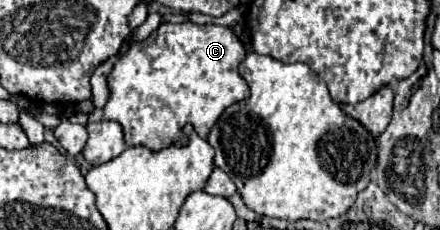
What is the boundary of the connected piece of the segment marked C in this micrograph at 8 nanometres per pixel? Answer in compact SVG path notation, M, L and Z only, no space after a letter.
M161 23L147 39L135 41L131 49L113 65L107 75L109 99L103 107L103 121L115 121L123 127L127 147L147 147L161 151L171 145L183 147L189 143L185 125L191 125L201 139L207 139L211 127L217 123L221 113L249 95L247 83L237 73L241 59L245 57L243 43L235 37L231 27L221 25L197 25L197 23Z

